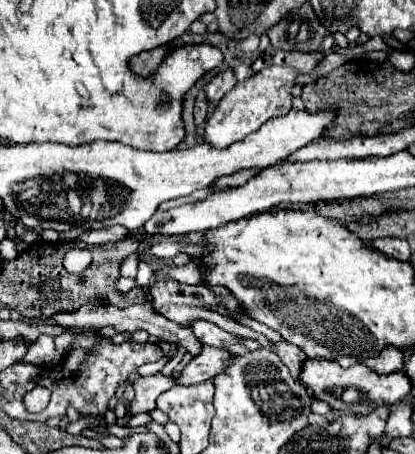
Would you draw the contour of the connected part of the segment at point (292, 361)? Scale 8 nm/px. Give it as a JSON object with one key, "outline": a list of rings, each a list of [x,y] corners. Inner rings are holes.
{"outline":[[[281,340],[281,342],[273,342],[271,350],[277,352],[281,356],[281,360],[287,364],[289,372],[293,378],[299,378],[299,370],[301,370],[301,362],[305,360],[305,352],[301,352],[297,346]]]}

